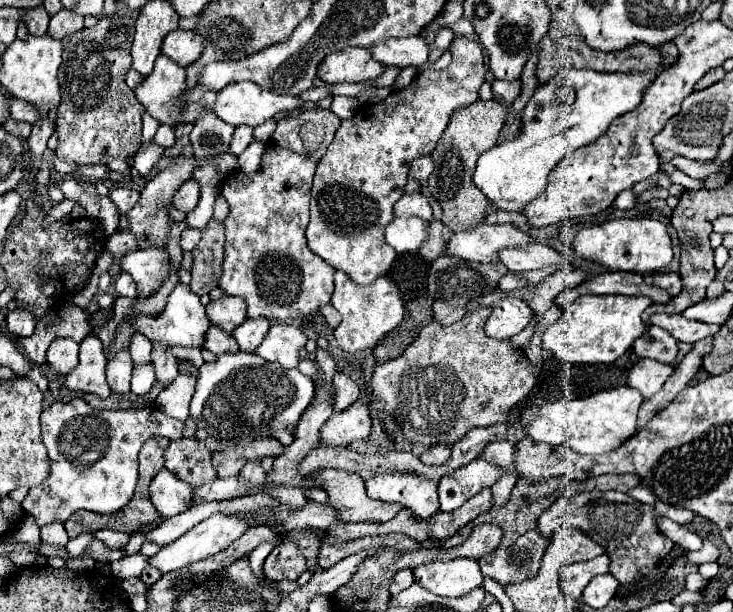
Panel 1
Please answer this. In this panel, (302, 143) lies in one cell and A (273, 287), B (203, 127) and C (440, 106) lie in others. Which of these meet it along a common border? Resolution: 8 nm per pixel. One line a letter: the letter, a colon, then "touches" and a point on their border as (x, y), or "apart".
A: touches (295, 151)
B: apart
C: touches (331, 142)

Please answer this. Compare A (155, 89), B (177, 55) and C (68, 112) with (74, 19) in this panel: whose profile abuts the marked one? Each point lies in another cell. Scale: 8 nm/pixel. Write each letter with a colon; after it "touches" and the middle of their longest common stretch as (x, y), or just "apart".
A: apart
B: apart
C: touches (73, 33)

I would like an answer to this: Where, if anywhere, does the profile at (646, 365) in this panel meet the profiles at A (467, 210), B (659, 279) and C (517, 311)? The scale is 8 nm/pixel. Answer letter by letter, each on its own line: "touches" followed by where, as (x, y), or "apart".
A: apart
B: apart
C: apart

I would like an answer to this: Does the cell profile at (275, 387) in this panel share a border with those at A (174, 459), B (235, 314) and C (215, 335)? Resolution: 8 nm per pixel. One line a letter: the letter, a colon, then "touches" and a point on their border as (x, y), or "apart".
A: touches (203, 443)
B: apart
C: touches (228, 351)

